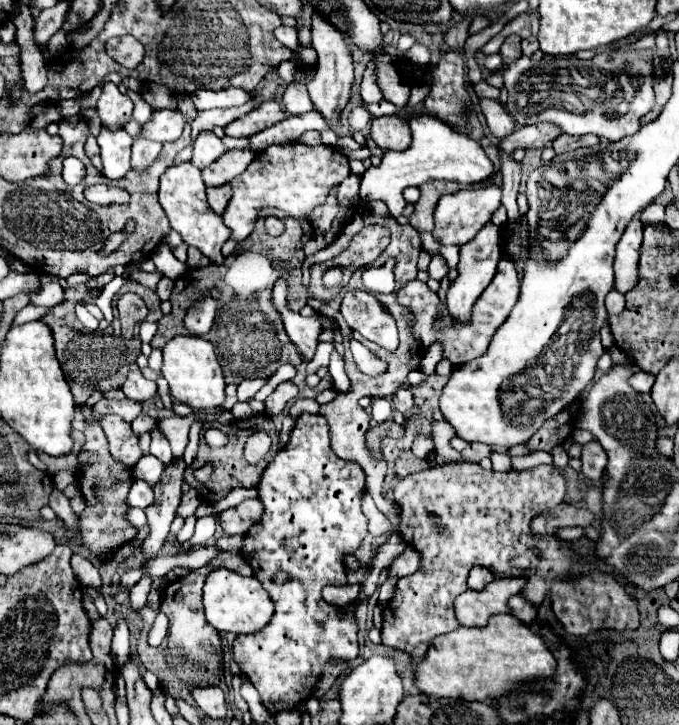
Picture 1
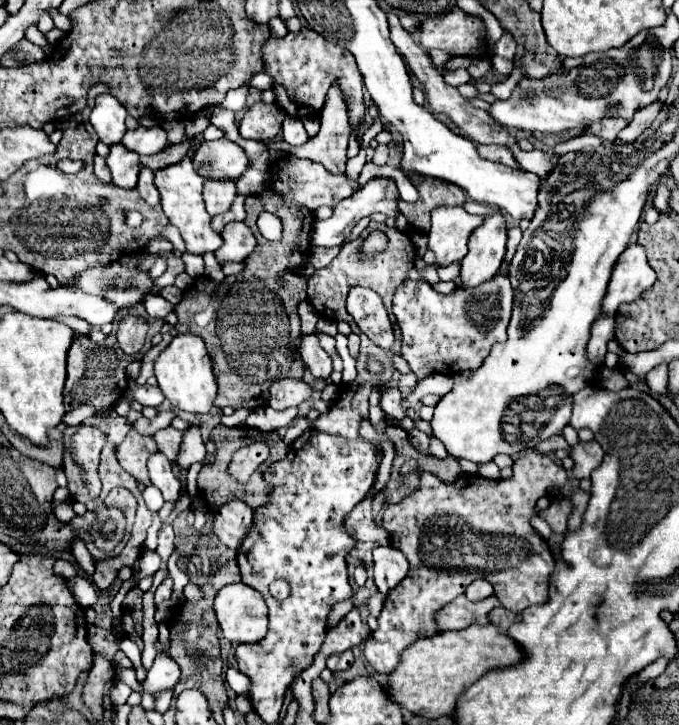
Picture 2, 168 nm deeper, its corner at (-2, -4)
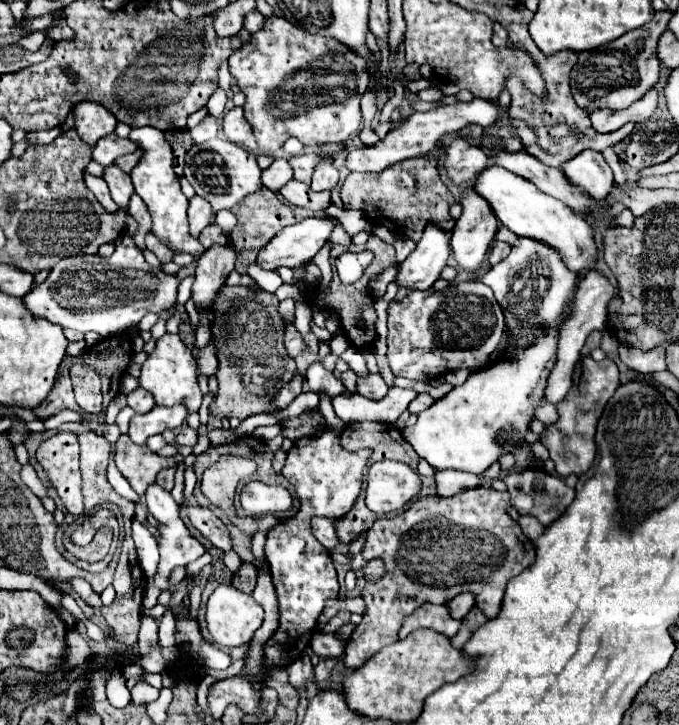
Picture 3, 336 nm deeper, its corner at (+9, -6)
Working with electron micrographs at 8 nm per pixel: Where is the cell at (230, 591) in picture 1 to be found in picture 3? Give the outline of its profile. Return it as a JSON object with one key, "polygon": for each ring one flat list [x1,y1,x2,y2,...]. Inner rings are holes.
{"polygon":[[220,585,208,599,206,607,206,621,208,621,208,631,214,639,214,643,224,645,224,647,238,647,250,643,254,631,262,625,264,611,262,607,246,593,234,589,232,585]]}

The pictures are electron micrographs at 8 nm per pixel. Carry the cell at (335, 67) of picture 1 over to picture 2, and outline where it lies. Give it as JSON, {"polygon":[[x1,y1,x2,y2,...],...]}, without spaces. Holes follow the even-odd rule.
{"polygon":[[335,83,327,97,325,97,325,105,323,105,323,111,319,113,319,119,321,119,321,131,311,137,305,145,301,147,293,147,285,141,267,141,267,149,269,149,269,157,271,161,279,159,281,155,295,155,295,157,307,157,311,161,317,161,321,165,325,165,331,173,343,173,345,171,345,163,347,163,347,157,345,157,345,151,347,151,347,141,349,141,349,135,351,135,351,123,349,123,349,115,347,115,347,103,345,103,345,95,339,87,339,83]]}

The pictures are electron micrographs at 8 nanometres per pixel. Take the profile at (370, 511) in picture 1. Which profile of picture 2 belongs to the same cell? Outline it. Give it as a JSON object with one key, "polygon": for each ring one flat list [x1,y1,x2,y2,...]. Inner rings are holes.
{"polygon":[[371,495,363,499,345,519,345,527,357,541,373,541,375,545,391,545,391,535,383,531,381,525,375,523,371,509]]}

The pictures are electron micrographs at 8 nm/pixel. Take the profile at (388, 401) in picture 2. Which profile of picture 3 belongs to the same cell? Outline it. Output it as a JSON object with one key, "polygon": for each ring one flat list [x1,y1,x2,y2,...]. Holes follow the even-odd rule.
{"polygon":[[368,373,366,377,356,379,356,393,364,395,368,399,382,399,388,393,388,385,380,375]]}

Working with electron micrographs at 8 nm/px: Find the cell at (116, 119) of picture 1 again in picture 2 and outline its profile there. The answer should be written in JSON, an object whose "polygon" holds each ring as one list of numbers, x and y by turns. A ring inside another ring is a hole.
{"polygon":[[105,93,97,97,97,103,91,111,91,125,105,145,113,145,125,135,125,117,127,109,113,95]]}

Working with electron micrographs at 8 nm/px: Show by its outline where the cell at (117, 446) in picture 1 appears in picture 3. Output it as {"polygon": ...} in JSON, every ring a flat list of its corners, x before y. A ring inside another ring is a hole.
{"polygon":[[122,435,116,443,116,465,118,471,128,479,132,489,144,497,148,485,156,481,162,469,174,467,174,457,160,457,152,453,146,445,136,445,128,435]]}

